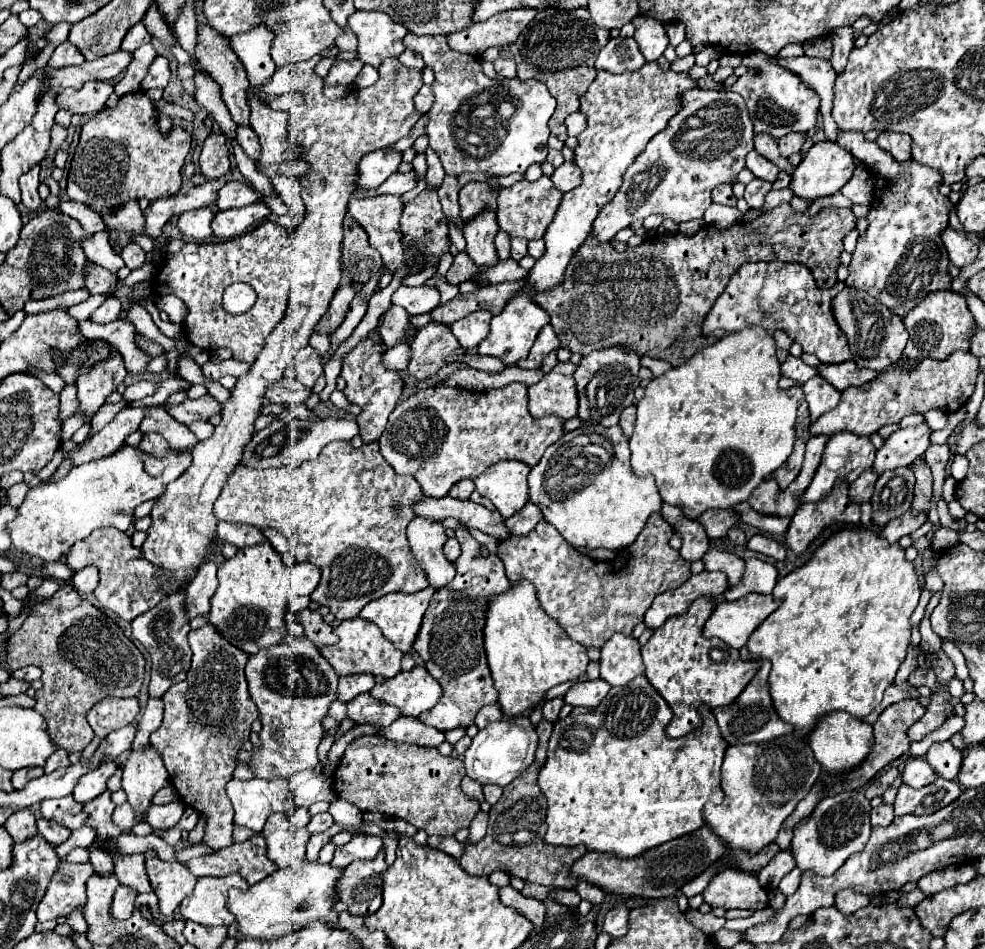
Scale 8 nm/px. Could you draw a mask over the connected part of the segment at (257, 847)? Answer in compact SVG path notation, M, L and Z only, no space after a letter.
M261 833L243 843L233 843L231 847L217 849L211 855L195 857L187 863L187 867L197 877L225 877L229 873L239 873L251 885L277 871L277 865L267 857L267 845Z

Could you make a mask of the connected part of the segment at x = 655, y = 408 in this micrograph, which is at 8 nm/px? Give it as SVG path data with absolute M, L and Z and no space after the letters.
M763 327L729 333L701 353L695 353L681 367L651 379L643 399L637 403L635 433L629 439L633 471L637 477L653 475L661 499L681 507L691 519L697 519L707 509L725 509L747 501L753 489L779 469L793 451L799 403L779 389L779 379L775 341Z

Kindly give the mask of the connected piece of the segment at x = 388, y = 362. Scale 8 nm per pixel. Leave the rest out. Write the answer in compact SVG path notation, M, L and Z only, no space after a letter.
M407 345L389 347L389 349L383 353L383 357L381 357L383 367L385 367L385 369L393 369L393 371L403 371L405 359L409 359L409 347L407 347Z

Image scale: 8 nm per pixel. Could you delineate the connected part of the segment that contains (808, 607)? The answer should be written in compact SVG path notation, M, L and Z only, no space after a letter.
M863 529L863 531L841 531L835 533L833 537L829 537L813 555L813 559L809 563L805 563L803 567L795 569L793 573L785 575L783 579L777 581L775 589L773 589L773 599L779 599L781 605L751 633L749 641L747 641L747 649L753 661L771 661L771 673L769 673L769 693L773 699L773 709L775 713L789 725L793 725L793 735L799 739L807 739L807 735L815 729L815 725L819 723L821 717L833 713L833 711L847 711L857 719L865 719L883 699L883 693L887 687L893 685L895 673L899 669L899 665L905 659L907 647L909 647L909 637L911 637L911 625L909 625L909 617L913 615L917 601L921 597L921 585L915 573L913 563L909 563L905 559L905 551L895 543L889 545L885 539L877 537L873 531Z

